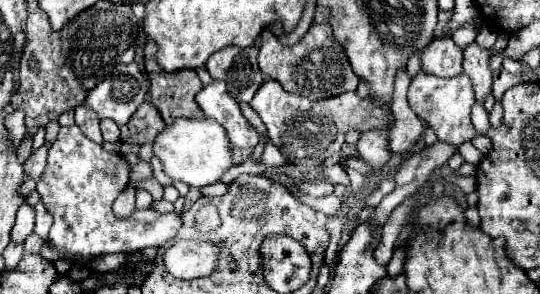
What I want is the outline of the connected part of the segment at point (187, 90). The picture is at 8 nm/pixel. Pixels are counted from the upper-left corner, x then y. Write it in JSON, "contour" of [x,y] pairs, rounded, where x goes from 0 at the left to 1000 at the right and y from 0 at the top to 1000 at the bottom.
{"contour":[[[274,139],[270,160],[267,160],[267,180],[270,180],[270,248],[278,262],[278,344],[281,357],[296,378],[300,405],[307,412],[307,425],[322,418],[326,405],[333,398],[344,398],[344,405],[374,405],[378,384],[374,371],[367,364],[367,350],[359,344],[363,316],[374,303],[374,276],[367,269],[363,241],[359,235],[333,235],[333,241],[322,241],[322,248],[307,248],[300,241],[300,228],[293,221],[289,207],[289,180],[293,180],[293,153],[289,139]]]}

